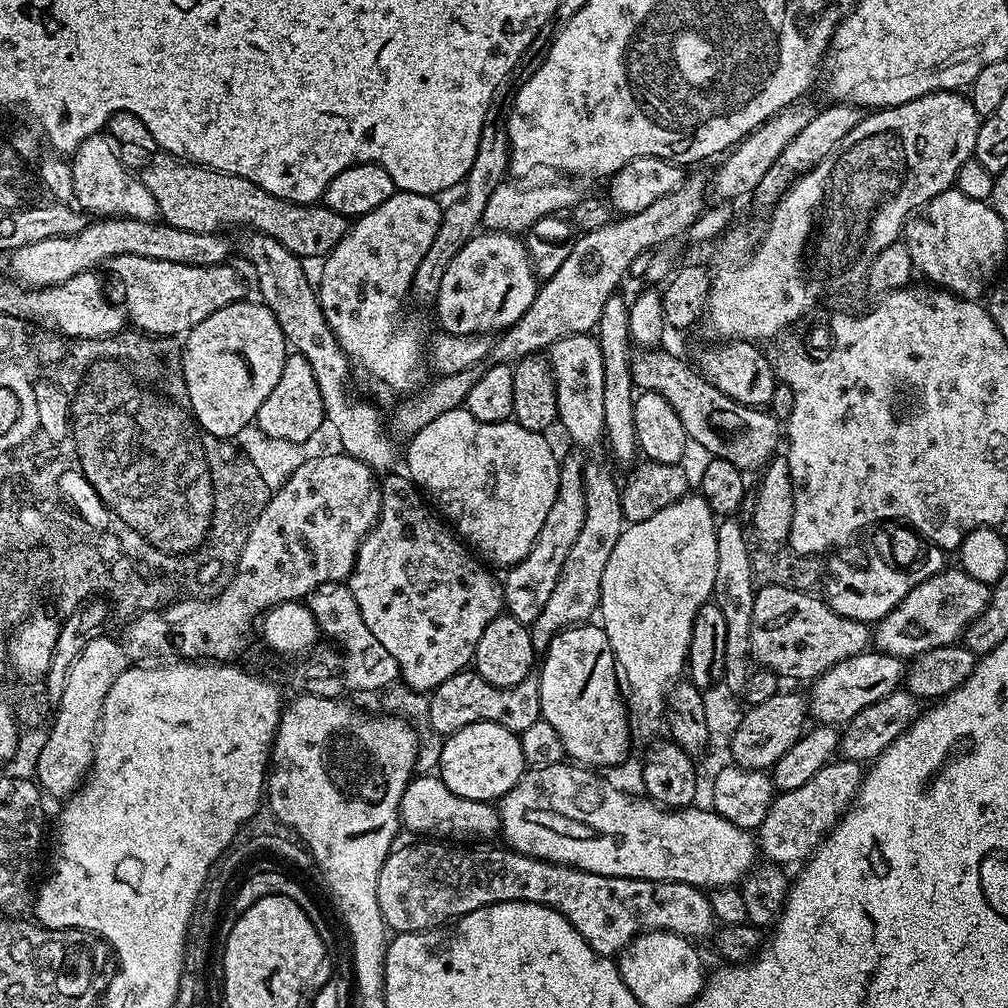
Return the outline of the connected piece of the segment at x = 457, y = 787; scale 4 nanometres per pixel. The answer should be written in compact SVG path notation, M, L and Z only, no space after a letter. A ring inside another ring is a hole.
M474 722L443 741L439 779L455 796L471 800L499 801L526 771L520 737L494 722Z

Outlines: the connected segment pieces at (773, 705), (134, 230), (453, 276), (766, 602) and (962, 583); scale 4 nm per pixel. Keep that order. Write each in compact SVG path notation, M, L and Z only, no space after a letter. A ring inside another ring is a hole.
M781 690L774 698L770 698L761 704L751 705L743 713L741 725L732 740L732 758L735 767L759 768L761 770L771 769L772 765L798 742L806 731L806 723L810 713L805 697L796 692Z
M105 217L91 221L78 234L55 236L28 243L7 255L9 277L25 287L46 288L69 281L80 273L107 263L111 257L136 256L158 258L162 262L182 262L194 266L214 266L229 259L232 244L227 235L214 232L191 232L153 220Z
M481 231L454 254L454 262L442 274L442 286L434 298L439 327L459 336L500 334L530 310L537 287L527 243L510 232Z
M777 584L756 589L752 654L757 665L767 666L781 678L811 682L838 662L865 651L869 644L869 625L842 618L819 595Z
M945 567L944 571L914 586L914 590L910 590L910 594L875 625L875 647L891 656L915 658L936 647L955 644L976 621L978 614L986 610L989 595L989 585L978 582L978 578L970 578L963 568Z

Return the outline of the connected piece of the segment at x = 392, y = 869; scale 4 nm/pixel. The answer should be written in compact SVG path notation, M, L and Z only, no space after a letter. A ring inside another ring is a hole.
M456 842L416 843L420 844L393 847L378 874L378 910L382 910L384 923L396 934L439 930L482 906L502 902L534 902L558 910L599 956L615 957L641 932L673 932L687 936L693 942L700 942L703 936L711 937L714 932L714 917L707 895L693 884L603 876L581 868L569 868L566 864L539 860L507 846L492 848L496 846L488 842L475 846L461 846Z

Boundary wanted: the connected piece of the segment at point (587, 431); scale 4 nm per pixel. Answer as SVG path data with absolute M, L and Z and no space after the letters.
M592 334L564 336L555 340L547 349L550 380L556 390L556 415L558 424L568 431L568 436L580 448L592 448L605 439L602 390L606 378L602 378L602 350Z

